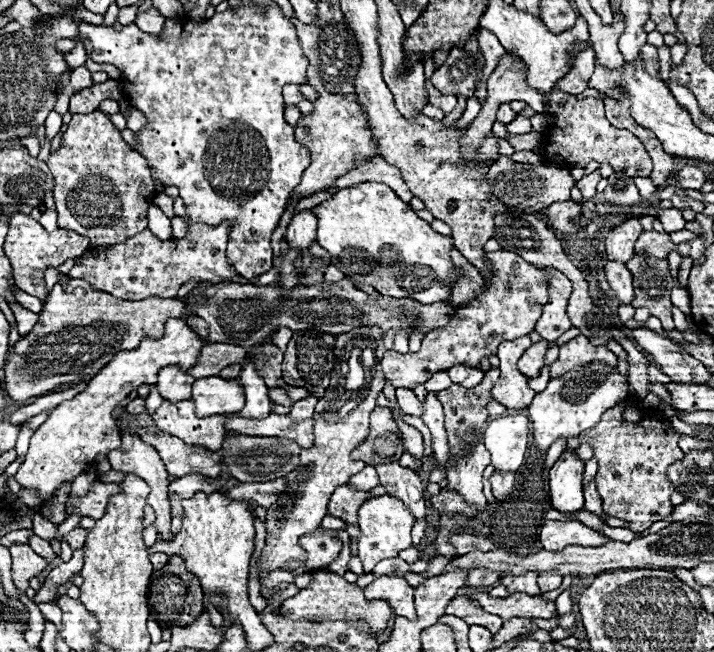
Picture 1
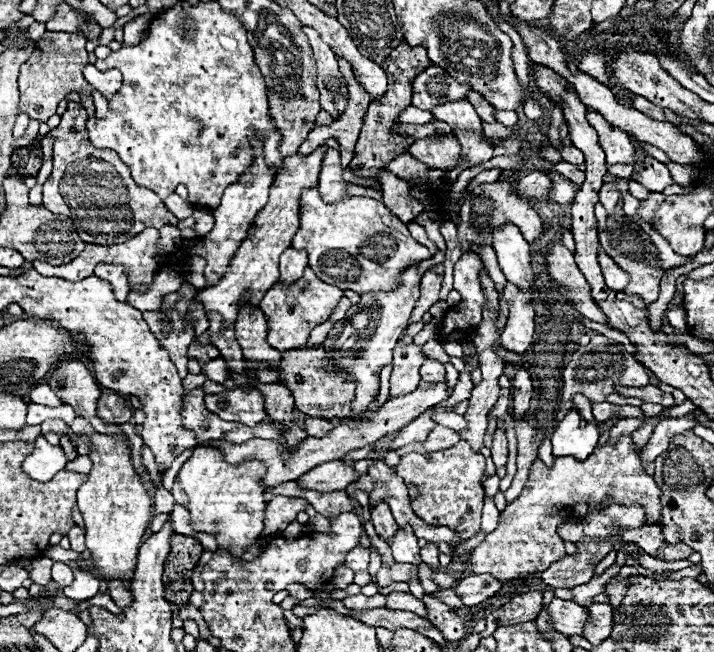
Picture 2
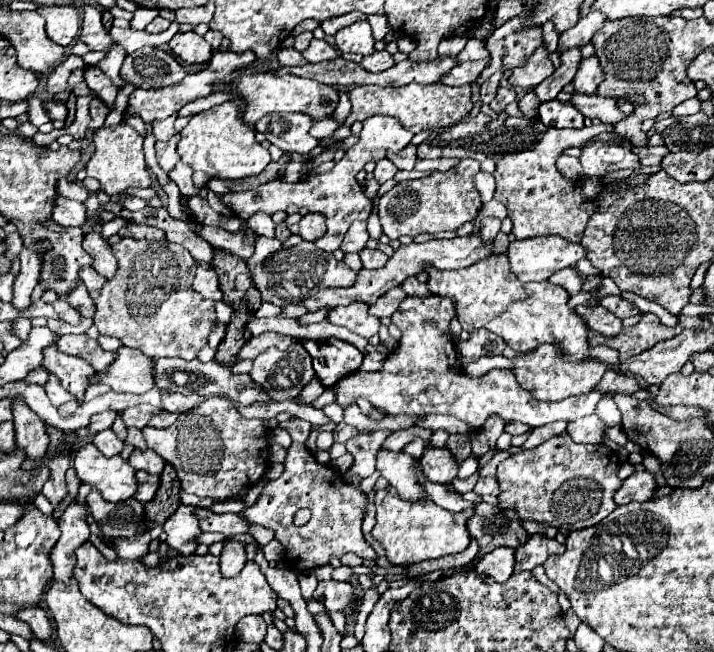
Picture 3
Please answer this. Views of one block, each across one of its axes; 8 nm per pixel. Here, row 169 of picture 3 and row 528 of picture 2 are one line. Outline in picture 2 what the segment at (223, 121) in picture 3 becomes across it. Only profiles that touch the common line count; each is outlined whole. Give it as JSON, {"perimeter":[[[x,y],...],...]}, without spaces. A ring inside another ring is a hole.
{"perimeter":[[[196,446],[192,456],[182,464],[176,482],[180,484],[182,492],[186,494],[186,506],[190,512],[190,526],[194,530],[194,538],[198,538],[200,534],[210,534],[216,538],[218,546],[222,550],[228,550],[232,554],[232,558],[242,560],[242,554],[262,536],[264,532],[264,492],[266,488],[262,484],[258,484],[258,478],[264,476],[264,464],[260,460],[246,460],[240,466],[228,464],[222,456],[220,450],[214,450],[212,446]]]}

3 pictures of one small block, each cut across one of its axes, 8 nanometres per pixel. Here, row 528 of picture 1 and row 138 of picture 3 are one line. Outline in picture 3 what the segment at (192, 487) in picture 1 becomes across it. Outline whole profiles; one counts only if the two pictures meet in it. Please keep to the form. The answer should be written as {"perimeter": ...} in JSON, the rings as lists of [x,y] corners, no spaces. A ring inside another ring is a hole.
{"perimeter":[[[178,134],[168,140],[168,142],[156,142],[156,158],[158,158],[158,166],[164,170],[164,172],[170,172],[176,162],[180,160],[178,152],[176,152],[176,144],[178,144]]]}

